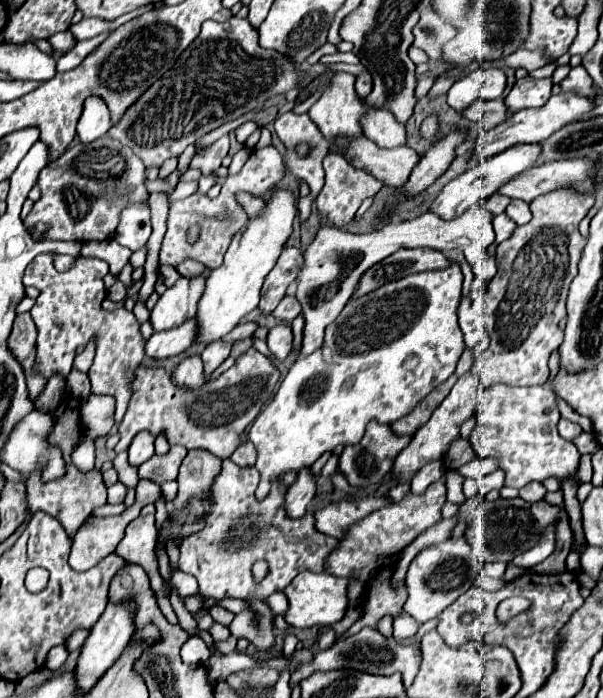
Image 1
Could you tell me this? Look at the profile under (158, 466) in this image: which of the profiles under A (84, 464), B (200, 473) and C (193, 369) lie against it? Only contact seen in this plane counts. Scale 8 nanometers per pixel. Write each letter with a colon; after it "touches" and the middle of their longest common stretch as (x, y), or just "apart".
A: apart
B: touches (180, 465)
C: apart

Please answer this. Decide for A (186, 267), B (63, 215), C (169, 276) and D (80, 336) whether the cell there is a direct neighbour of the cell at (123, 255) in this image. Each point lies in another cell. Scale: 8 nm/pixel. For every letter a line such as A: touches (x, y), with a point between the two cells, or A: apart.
A: apart
B: touches (98, 240)
C: apart
D: touches (98, 257)

